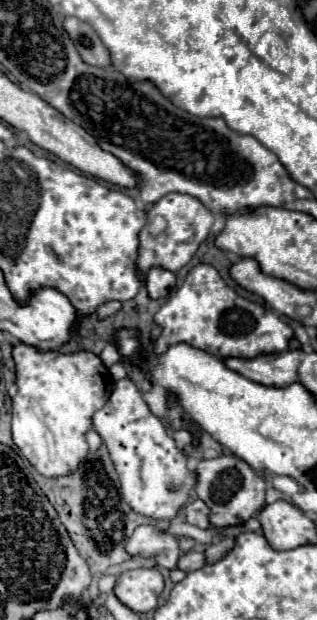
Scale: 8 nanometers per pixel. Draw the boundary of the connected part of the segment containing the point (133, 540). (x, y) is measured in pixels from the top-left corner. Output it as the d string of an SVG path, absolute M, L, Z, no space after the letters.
M138 527L134 535L130 537L126 551L130 555L142 555L142 557L154 557L160 567L174 571L180 559L180 547L178 541L170 535L158 533L154 527Z

